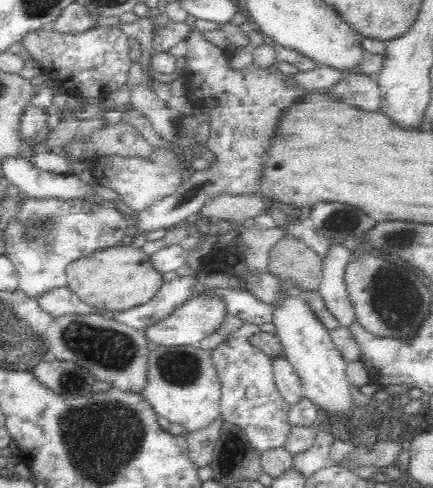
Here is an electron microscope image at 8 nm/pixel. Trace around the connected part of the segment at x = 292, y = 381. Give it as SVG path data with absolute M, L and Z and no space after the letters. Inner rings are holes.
M282 352L272 354L270 362L273 368L275 385L284 400L289 404L294 404L302 395L304 389L300 377L296 374L294 367Z

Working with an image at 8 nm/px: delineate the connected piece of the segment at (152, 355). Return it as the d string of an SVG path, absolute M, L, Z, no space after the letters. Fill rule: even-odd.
M164 345L148 351L145 381L139 393L154 407L157 416L186 427L187 432L202 428L218 413L221 386L209 351L198 345Z

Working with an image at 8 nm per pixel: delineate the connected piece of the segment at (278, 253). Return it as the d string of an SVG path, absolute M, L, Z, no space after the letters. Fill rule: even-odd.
M284 234L272 247L267 270L272 274L296 279L304 290L319 286L323 271L322 257L315 248L295 236Z

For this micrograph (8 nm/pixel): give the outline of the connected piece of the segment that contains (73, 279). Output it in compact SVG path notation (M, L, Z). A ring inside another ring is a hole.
M112 246L72 262L66 270L68 287L88 306L112 315L150 302L164 284L164 273L154 267L143 247Z

